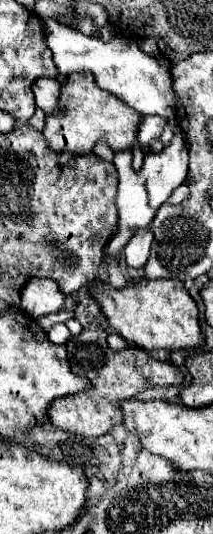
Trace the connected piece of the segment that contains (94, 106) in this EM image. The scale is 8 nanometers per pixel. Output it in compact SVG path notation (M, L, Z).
M73 73L67 77L67 85L63 83L59 97L61 113L47 115L43 137L47 145L57 153L73 153L73 155L89 155L93 147L101 141L107 143L115 153L129 149L135 145L139 115L125 107L123 101L113 97L111 93L101 91L95 85L93 73Z

